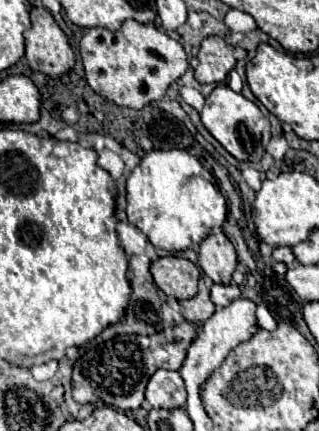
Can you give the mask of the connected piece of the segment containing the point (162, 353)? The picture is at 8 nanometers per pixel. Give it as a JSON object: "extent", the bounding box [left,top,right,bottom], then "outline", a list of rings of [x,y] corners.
{"extent":[72,320,200,410],"outline":[[[184,320],[182,324],[168,326],[152,336],[114,336],[112,340],[98,344],[96,348],[84,352],[72,370],[72,396],[78,404],[96,404],[104,402],[108,406],[120,410],[136,410],[142,404],[144,388],[148,384],[148,376],[156,372],[156,368],[180,370],[186,358],[186,352],[194,338],[198,336],[200,326]]]}

